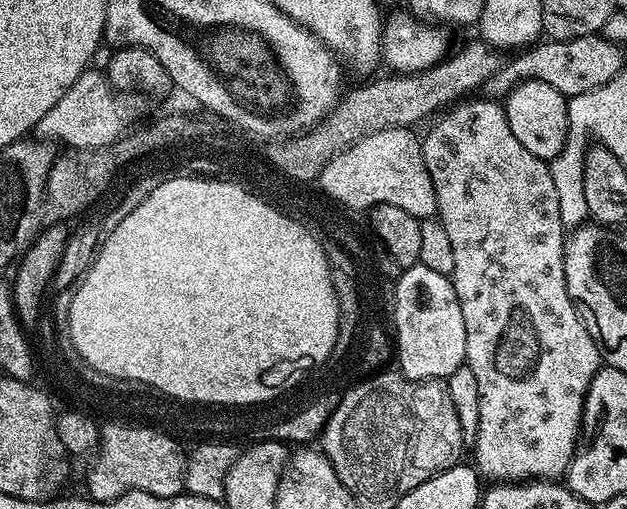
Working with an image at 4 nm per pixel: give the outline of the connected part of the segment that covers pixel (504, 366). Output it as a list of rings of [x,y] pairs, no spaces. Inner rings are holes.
[[[463,99],[451,105],[434,122],[436,125],[428,131],[427,137],[422,138],[422,143],[425,167],[429,171],[429,179],[433,179],[433,191],[437,195],[437,219],[445,227],[453,246],[453,271],[450,278],[457,295],[457,303],[461,303],[461,319],[465,319],[465,364],[473,371],[473,376],[477,379],[477,395],[481,395],[481,419],[477,423],[477,435],[473,438],[473,465],[480,478],[487,480],[488,477],[488,482],[491,483],[555,481],[566,474],[575,454],[579,426],[583,424],[583,404],[587,398],[589,383],[593,383],[593,375],[597,375],[601,368],[601,350],[580,319],[573,299],[569,299],[563,262],[565,227],[561,223],[561,207],[557,204],[557,187],[553,187],[550,164],[537,159],[537,155],[532,155],[528,149],[521,147],[521,142],[509,128],[507,110],[498,100],[471,100],[475,99]]]

